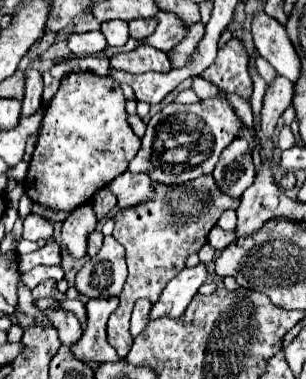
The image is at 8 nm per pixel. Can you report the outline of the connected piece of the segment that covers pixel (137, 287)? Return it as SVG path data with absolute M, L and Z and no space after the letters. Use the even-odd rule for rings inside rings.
M210 174L200 176L184 186L164 186L164 184L154 186L156 186L156 198L152 202L126 208L116 214L116 228L112 234L126 248L126 264L128 264L128 278L120 294L120 304L108 320L108 342L116 348L120 358L126 358L132 346L128 326L134 302L138 298L156 302L164 286L184 268L186 258L206 244L206 236L216 226L220 214L228 208L236 210L240 204L238 198L222 194L216 188L214 178ZM172 208L186 208L186 214L174 214Z

